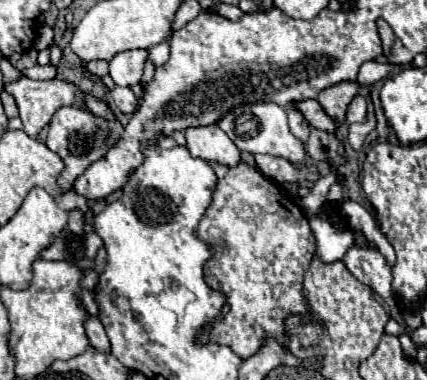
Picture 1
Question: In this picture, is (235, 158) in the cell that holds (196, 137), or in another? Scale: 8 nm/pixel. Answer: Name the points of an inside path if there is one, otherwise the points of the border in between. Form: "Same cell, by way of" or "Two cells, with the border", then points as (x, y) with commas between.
Same cell, by way of (217, 148)

